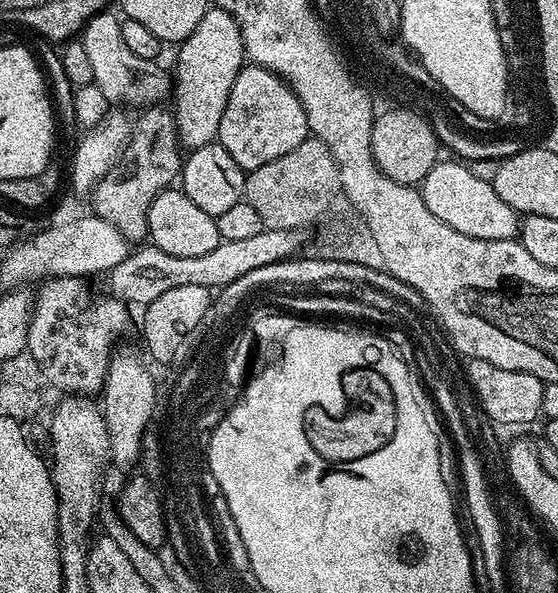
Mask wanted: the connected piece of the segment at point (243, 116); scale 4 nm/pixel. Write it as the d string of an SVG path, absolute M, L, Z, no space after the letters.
M240 68L229 90L229 102L225 102L217 137L217 143L229 150L229 158L233 158L244 173L252 172L257 166L265 166L265 162L273 162L273 158L281 158L281 154L289 154L289 150L308 136L305 110L291 85L274 76L268 68Z

